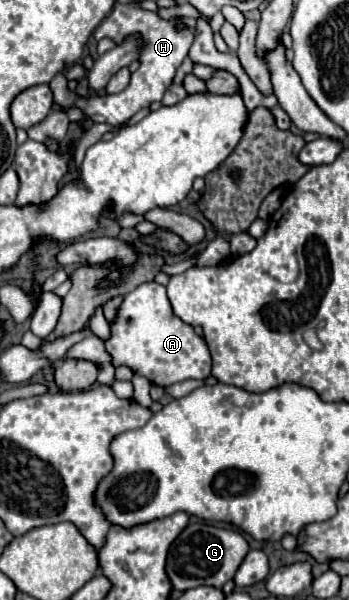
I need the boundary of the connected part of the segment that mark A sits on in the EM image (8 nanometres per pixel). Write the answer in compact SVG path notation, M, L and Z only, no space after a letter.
M145 282L123 298L117 320L111 324L111 338L105 346L115 366L125 364L161 388L189 378L203 380L211 374L211 354L205 340L195 334L193 326L173 316L165 286L157 282Z

